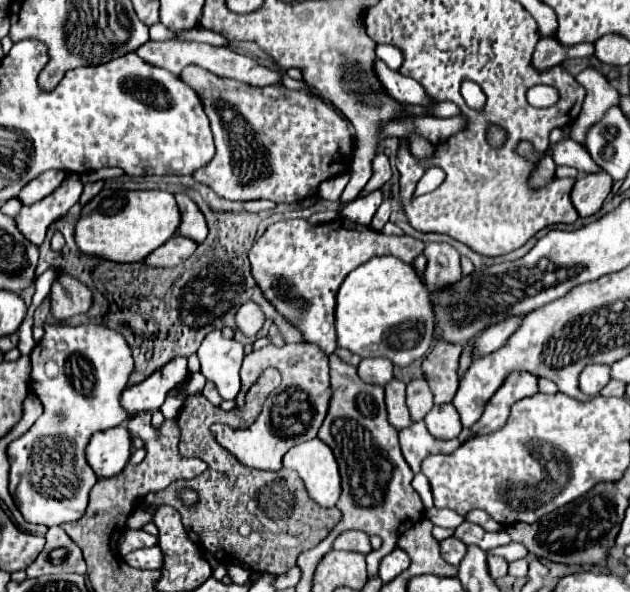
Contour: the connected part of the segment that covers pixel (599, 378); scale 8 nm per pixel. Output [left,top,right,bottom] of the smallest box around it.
[580,365,610,395]

